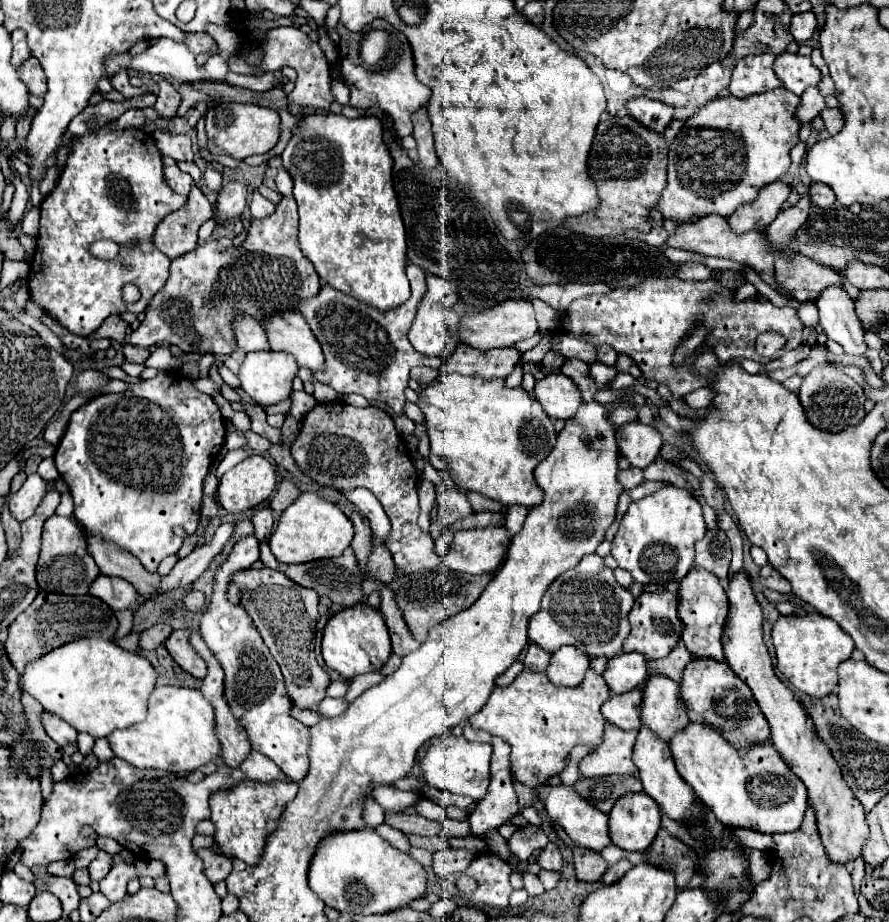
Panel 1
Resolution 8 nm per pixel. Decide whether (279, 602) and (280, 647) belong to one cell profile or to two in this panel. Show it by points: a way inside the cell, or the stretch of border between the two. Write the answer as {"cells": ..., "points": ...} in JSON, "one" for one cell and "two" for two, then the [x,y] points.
{"cells":"one","points":[[280,625],[285,633]]}

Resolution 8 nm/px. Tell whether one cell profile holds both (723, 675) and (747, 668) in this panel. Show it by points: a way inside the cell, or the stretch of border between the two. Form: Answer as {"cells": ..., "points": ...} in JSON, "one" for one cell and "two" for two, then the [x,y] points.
{"cells":"two","points":[[724,659],[731,667],[731,670],[749,686],[750,691],[753,693],[755,702],[757,702],[758,707],[769,723],[770,741]]}

